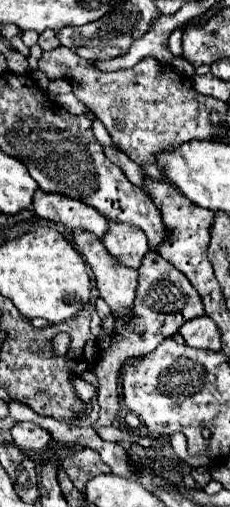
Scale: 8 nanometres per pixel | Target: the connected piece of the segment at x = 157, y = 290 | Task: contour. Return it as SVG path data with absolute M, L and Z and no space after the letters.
M149 251L139 267L139 285L135 291L133 307L123 315L113 315L113 337L117 337L115 343L109 345L107 351L101 353L101 361L97 365L97 377L99 377L99 421L109 425L117 411L119 411L119 373L127 359L143 357L151 353L163 339L171 337L185 321L201 317L205 313L203 301L195 287L189 283L189 279L175 269L169 261L163 257L157 257L157 253Z

